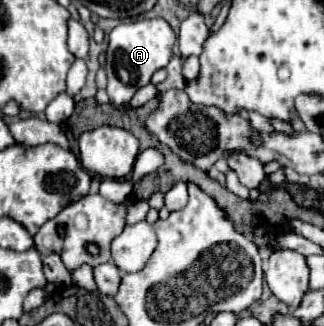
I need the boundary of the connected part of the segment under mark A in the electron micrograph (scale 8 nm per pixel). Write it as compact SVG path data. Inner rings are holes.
M163 18L124 19L109 34L109 48L105 62L105 72L109 78L107 94L111 98L111 104L117 108L127 106L133 94L141 86L149 84L153 72L167 66L167 62L173 56L173 44L177 38L173 28Z

